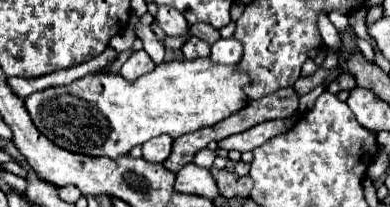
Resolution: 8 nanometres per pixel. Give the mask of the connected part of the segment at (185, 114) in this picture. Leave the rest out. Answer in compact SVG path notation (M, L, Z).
M183 59L161 63L151 73L139 77L137 81L127 81L119 73L103 73L103 71L85 75L65 87L49 87L31 93L25 99L25 107L35 127L55 145L73 153L85 153L93 157L107 155L111 159L117 159L121 155L127 155L135 145L153 139L155 135L169 133L173 139L177 139L181 135L211 127L221 119L229 117L231 113L243 107L239 105L239 101L243 101L245 97L243 85L247 85L247 81L249 77L245 73L239 73L233 65L215 65L209 59L193 59L193 61Z

